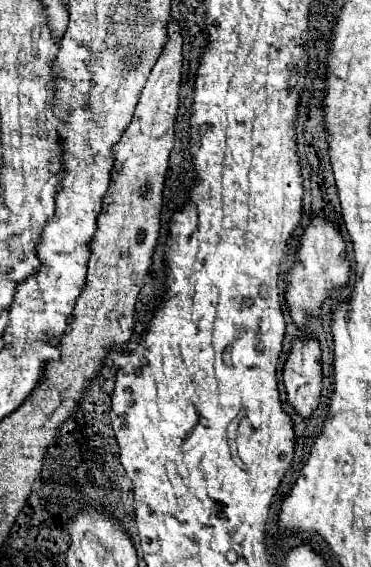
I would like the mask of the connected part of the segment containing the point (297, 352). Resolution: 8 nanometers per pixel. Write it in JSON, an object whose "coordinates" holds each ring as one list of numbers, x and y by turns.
{"coordinates":[[296,339,284,363,284,387,290,405,310,419,320,399,320,343,316,339]]}

